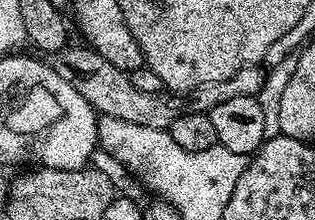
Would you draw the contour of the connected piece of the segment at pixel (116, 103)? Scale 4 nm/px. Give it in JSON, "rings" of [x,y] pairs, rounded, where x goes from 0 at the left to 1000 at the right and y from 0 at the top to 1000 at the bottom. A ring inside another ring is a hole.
{"rings":[[[216,209],[184,268],[187,336],[232,386],[232,405],[244,405],[244,423],[257,423],[257,441],[270,441],[270,459],[283,459],[302,509],[314,523],[371,532],[381,550],[410,550],[419,568],[460,568],[460,586],[533,591],[549,568],[549,550],[562,550],[562,532],[600,514],[654,523],[689,495],[689,477],[705,477],[711,459],[740,459],[740,441],[819,436],[822,409],[835,395],[838,309],[813,295],[765,314],[714,368],[660,368],[622,414],[571,423],[521,405],[498,423],[448,423],[448,405],[422,386],[406,327],[371,314],[371,295],[346,295],[346,277],[333,277],[333,259],[311,250],[289,214]]]}

